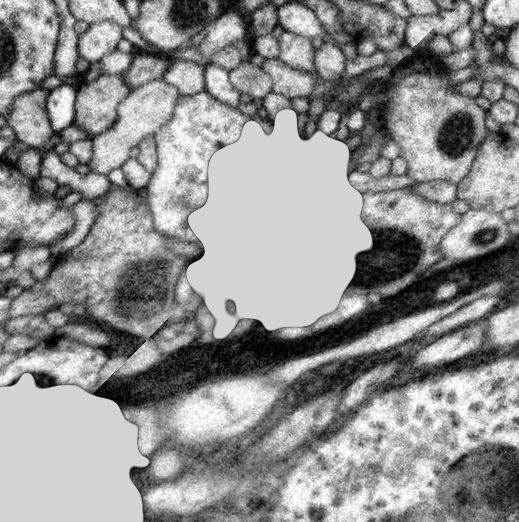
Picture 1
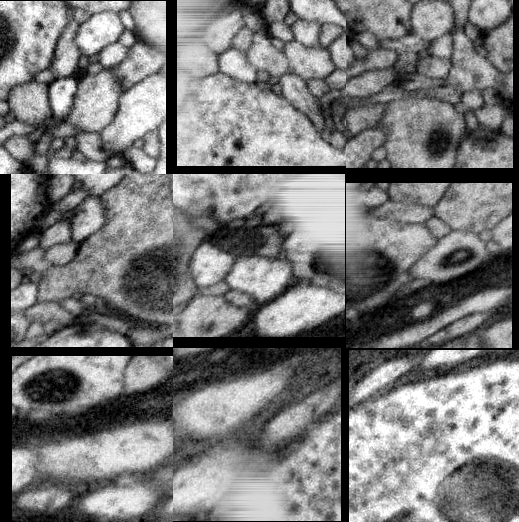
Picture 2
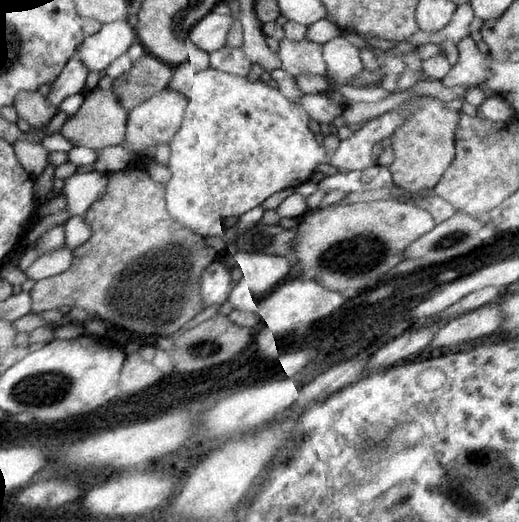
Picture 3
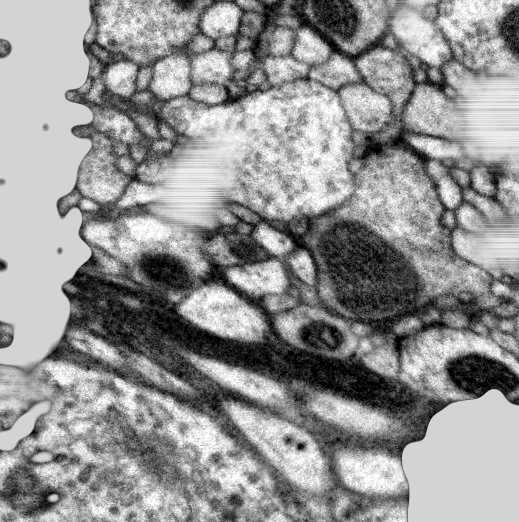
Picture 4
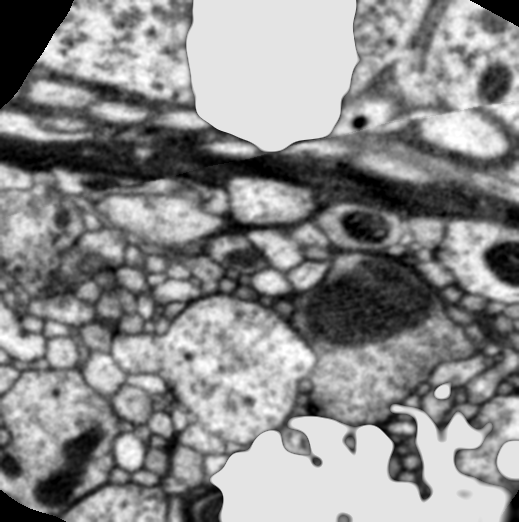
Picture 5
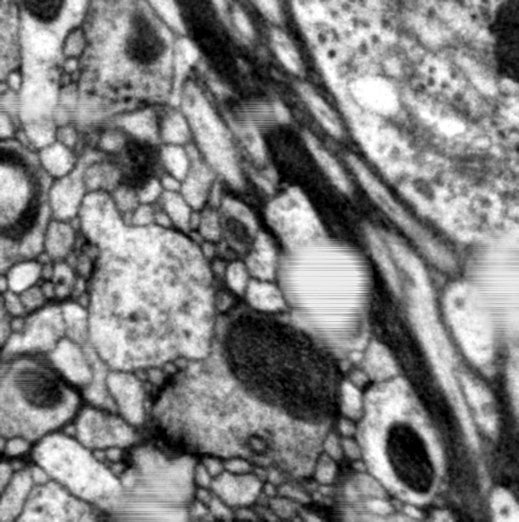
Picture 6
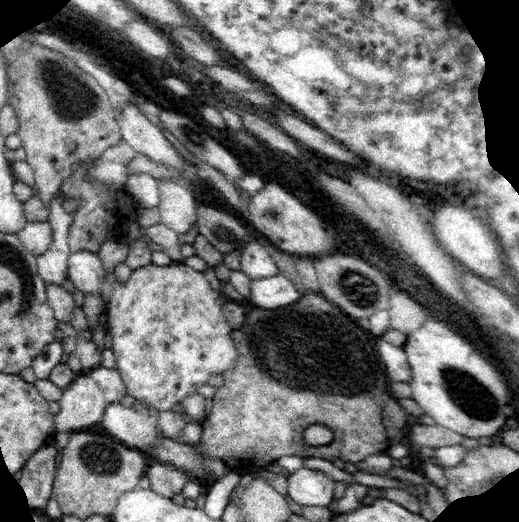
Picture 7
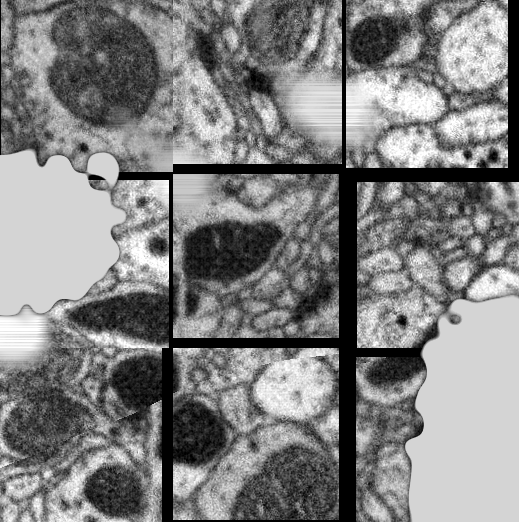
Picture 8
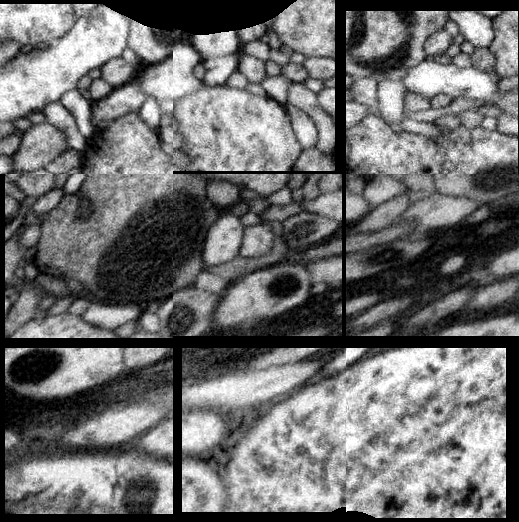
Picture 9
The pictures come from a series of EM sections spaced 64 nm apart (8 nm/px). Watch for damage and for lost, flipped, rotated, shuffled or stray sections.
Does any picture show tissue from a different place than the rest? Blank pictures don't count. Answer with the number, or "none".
8

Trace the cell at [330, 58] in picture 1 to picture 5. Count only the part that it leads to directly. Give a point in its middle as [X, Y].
[102, 373]

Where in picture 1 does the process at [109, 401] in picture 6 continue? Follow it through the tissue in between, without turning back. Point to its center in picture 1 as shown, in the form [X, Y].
[189, 79]

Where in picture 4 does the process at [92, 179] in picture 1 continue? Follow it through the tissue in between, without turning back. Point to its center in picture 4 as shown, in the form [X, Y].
[450, 193]

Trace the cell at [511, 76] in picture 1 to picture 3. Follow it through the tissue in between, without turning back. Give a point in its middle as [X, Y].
[472, 68]

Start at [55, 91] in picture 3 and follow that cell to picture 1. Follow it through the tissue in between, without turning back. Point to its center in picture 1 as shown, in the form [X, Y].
[67, 53]

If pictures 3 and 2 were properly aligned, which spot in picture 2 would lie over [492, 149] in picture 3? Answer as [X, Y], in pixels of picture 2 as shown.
[490, 154]

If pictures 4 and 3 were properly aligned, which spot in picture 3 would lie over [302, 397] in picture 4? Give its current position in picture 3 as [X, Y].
[220, 408]

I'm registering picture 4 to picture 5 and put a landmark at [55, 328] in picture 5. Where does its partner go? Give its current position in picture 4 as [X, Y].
[102, 96]

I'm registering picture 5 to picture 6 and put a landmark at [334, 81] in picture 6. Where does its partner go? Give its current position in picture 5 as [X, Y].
[155, 93]

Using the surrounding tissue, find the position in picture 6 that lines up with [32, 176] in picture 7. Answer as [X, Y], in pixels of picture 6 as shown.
[76, 102]

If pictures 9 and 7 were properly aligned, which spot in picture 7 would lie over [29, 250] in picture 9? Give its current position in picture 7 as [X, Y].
[379, 463]

